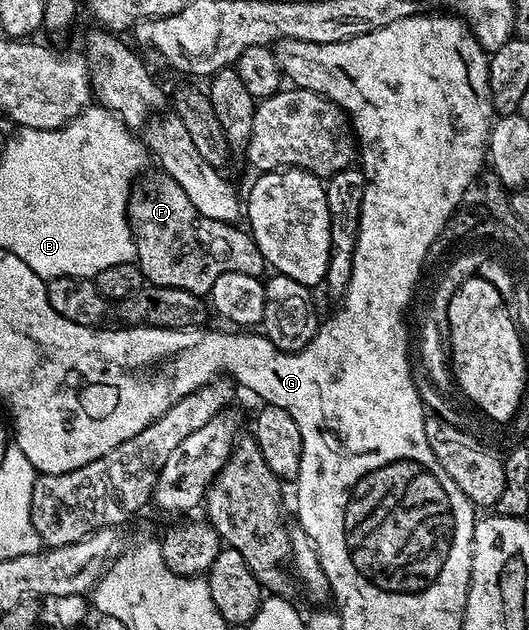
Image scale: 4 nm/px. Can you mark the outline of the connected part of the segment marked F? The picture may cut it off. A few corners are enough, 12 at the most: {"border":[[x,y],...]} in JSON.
{"border":[[162,171],[132,186],[147,284],[208,295],[265,276],[247,228],[206,219]]}

